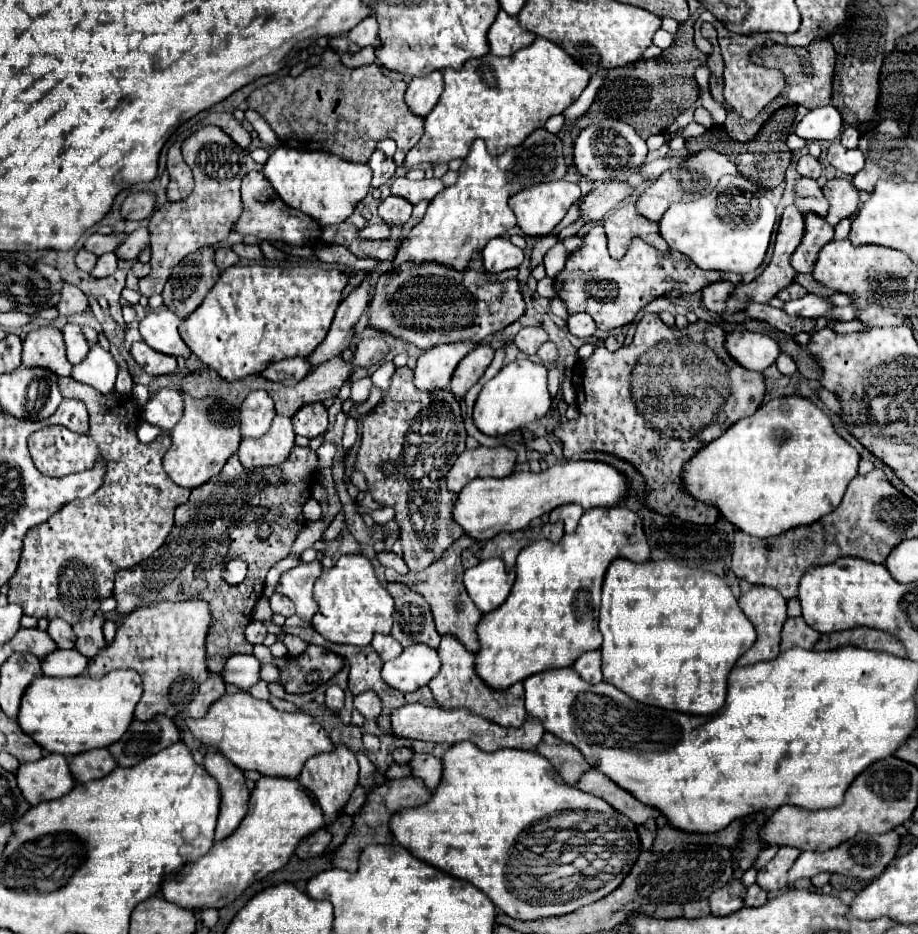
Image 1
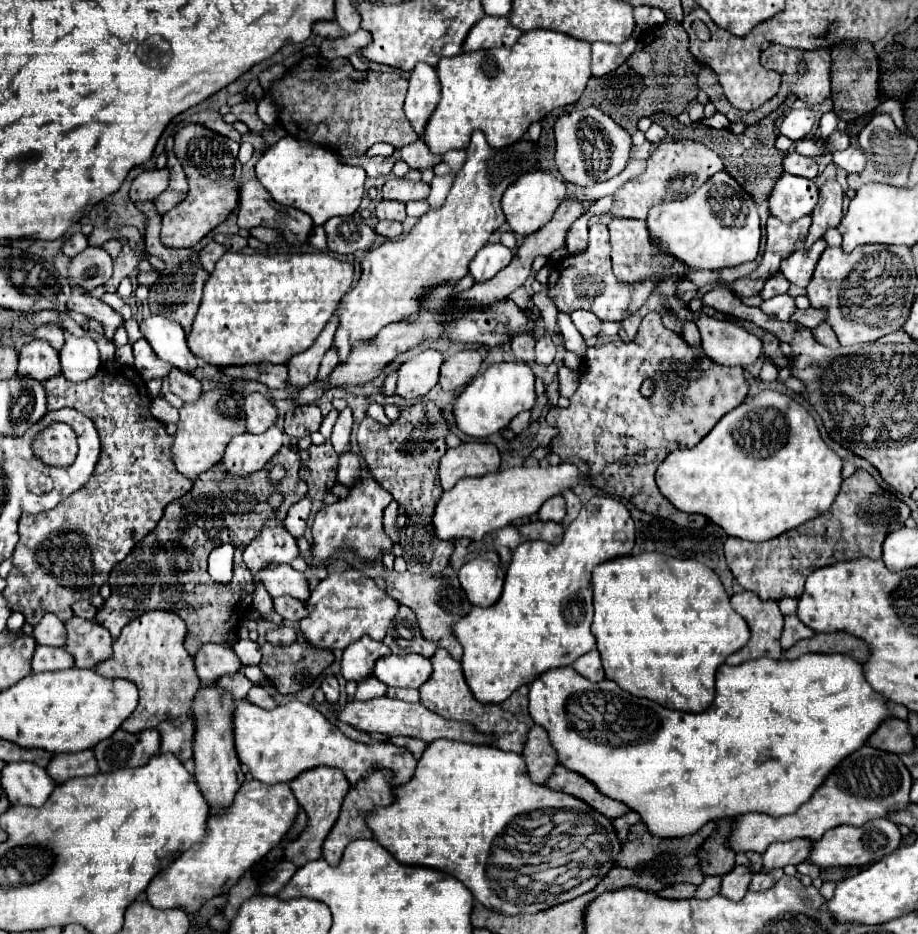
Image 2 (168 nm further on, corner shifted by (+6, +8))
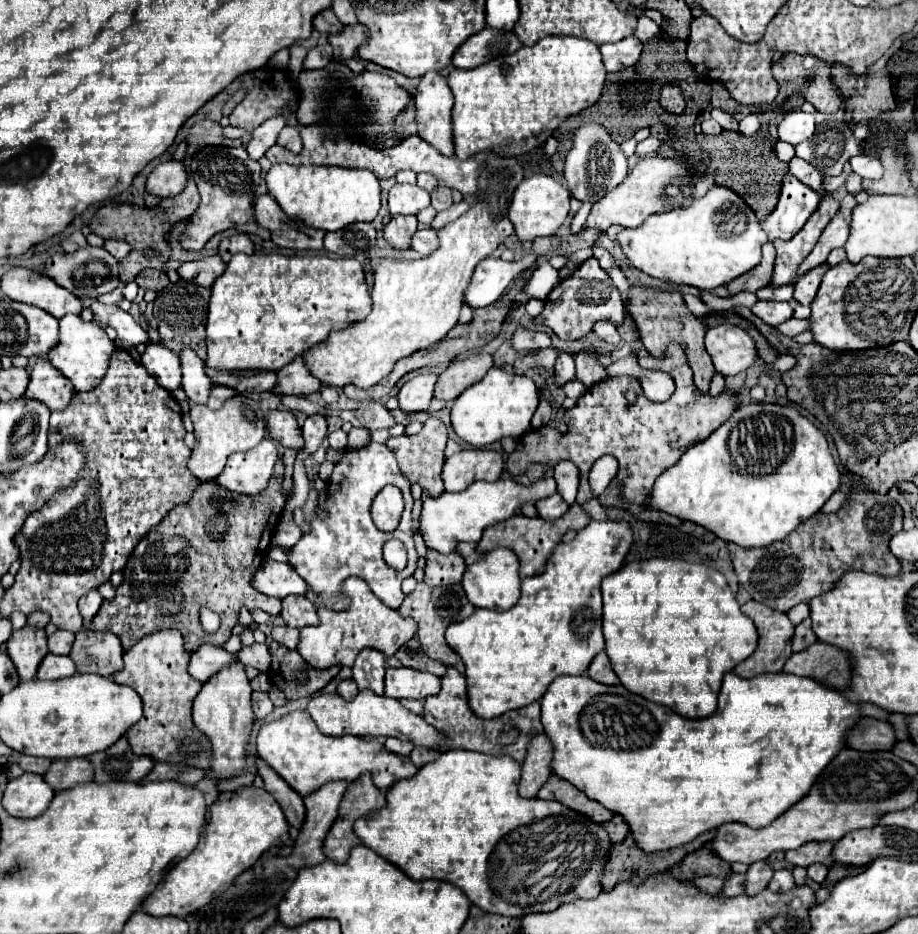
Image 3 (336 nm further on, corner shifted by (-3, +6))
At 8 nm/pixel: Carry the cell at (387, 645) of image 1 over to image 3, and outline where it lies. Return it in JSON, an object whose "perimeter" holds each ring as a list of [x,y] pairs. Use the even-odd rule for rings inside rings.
{"perimeter":[[[366,647],[358,653],[352,665],[352,679],[360,691],[370,689],[374,693],[384,693],[384,669],[396,665],[400,665],[396,657],[386,657],[382,651]]]}

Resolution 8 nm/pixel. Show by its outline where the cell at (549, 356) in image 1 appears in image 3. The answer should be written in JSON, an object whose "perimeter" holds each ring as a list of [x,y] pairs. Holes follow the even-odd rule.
{"perimeter":[[[560,351],[558,353],[558,359],[556,359],[556,367],[554,367],[554,377],[556,381],[562,385],[570,379],[574,379],[574,357]]]}

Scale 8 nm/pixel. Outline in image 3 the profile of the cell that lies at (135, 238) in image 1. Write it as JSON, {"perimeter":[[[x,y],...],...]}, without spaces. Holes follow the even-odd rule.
{"perimeter":[[[116,239],[116,241],[106,241],[106,243],[104,243],[104,249],[106,249],[108,253],[112,253],[118,261],[124,259],[124,257],[130,253],[130,245],[126,245],[124,241],[118,241],[118,239]]]}

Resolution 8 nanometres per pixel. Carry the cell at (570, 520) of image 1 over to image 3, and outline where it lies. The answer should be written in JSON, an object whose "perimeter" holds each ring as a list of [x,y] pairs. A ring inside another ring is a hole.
{"perimeter":[[[556,493],[554,497],[548,497],[546,501],[538,501],[536,509],[544,521],[556,521],[570,509],[570,505]]]}

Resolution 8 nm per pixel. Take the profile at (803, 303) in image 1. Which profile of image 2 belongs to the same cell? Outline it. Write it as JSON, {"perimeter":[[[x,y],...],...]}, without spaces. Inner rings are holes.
{"perimeter":[[[775,295],[773,299],[767,299],[761,303],[761,309],[773,317],[773,319],[779,319],[779,321],[787,321],[793,311],[795,311],[795,301],[789,297],[789,295]]]}

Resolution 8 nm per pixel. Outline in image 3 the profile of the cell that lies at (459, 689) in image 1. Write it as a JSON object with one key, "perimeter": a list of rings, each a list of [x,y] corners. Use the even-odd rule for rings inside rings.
{"perimeter":[[[452,665],[448,667],[446,675],[442,677],[440,693],[426,697],[424,719],[448,735],[448,741],[440,747],[440,751],[448,751],[454,747],[456,749],[470,749],[470,751],[480,751],[486,755],[510,755],[520,763],[526,757],[526,747],[528,747],[530,739],[544,731],[544,727],[540,723],[540,703],[538,701],[534,701],[532,705],[522,707],[522,709],[506,711],[504,715],[500,715],[496,719],[476,717],[476,713],[468,707],[466,677]]]}

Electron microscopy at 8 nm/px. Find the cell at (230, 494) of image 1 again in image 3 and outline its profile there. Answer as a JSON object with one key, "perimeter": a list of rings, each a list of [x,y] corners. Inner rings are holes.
{"perimeter":[[[276,461],[274,475],[268,483],[268,487],[258,495],[244,495],[244,493],[232,493],[230,489],[224,489],[216,481],[202,481],[198,489],[194,491],[192,499],[188,503],[176,505],[160,525],[156,525],[134,549],[126,569],[124,569],[124,581],[116,589],[116,597],[112,601],[104,601],[98,615],[92,619],[90,629],[94,631],[110,631],[118,635],[124,649],[130,649],[138,639],[142,639],[146,633],[174,627],[184,635],[184,645],[192,653],[200,645],[224,645],[230,635],[232,627],[238,623],[240,609],[262,609],[270,615],[280,613],[280,599],[262,595],[254,589],[252,579],[258,571],[260,563],[268,555],[272,535],[276,521],[284,509],[286,495],[282,491],[284,483],[284,461]],[[206,607],[220,615],[222,625],[216,633],[206,633],[200,625],[200,609]]]}

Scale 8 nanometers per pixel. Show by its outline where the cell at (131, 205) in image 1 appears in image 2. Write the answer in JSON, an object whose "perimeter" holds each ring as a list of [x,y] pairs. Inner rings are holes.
{"perimeter":[[[153,169],[141,171],[135,181],[131,183],[131,201],[153,201],[161,191],[167,189],[169,183],[169,169]]]}

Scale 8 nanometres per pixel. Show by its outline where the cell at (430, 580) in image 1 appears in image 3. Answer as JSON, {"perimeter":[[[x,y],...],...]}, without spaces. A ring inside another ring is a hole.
{"perimeter":[[[418,583],[416,589],[404,597],[404,603],[400,605],[398,611],[404,613],[406,617],[412,617],[418,623],[416,635],[418,635],[420,645],[428,657],[434,657],[436,661],[440,661],[444,665],[454,665],[460,673],[464,673],[464,661],[454,649],[450,649],[450,645],[444,639],[444,631],[448,629],[448,625],[452,621],[462,621],[462,619],[470,617],[474,613],[474,609],[476,607],[468,601],[464,587],[460,583],[454,583],[450,587],[434,587],[434,589],[428,587],[426,583]]]}

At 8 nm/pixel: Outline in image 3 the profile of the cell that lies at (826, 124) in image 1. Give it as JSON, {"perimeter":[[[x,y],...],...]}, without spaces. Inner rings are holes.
{"perimeter":[[[792,111],[788,113],[780,123],[778,123],[778,139],[798,145],[802,141],[812,139],[816,129],[814,123],[814,115],[812,113],[804,113],[804,111]]]}

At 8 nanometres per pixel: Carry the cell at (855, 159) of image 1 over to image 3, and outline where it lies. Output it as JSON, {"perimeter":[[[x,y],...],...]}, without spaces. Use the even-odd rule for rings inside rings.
{"perimeter":[[[856,155],[850,159],[852,171],[858,173],[864,179],[878,179],[882,177],[882,163],[876,157],[868,157],[868,155]]]}

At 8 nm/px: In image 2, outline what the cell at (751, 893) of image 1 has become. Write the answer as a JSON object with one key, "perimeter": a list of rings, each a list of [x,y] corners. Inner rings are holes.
{"perimeter":[[[759,871],[759,873],[753,875],[751,885],[749,885],[749,891],[767,891],[767,889],[771,889],[775,883],[777,883],[777,881],[775,881],[769,873]]]}

